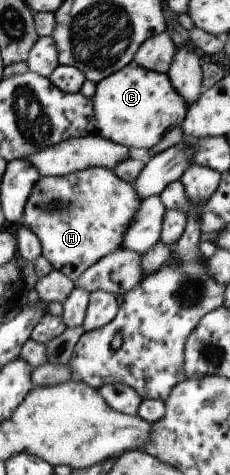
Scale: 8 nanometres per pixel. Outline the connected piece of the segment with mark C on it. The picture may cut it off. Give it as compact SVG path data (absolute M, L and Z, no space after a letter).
M133 64L100 80L92 95L93 133L127 148L151 148L169 129L186 118L186 100L171 86L166 73Z

